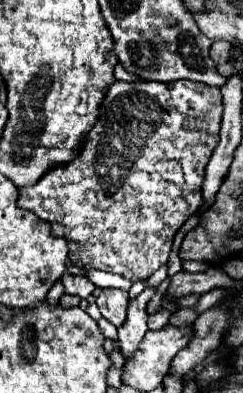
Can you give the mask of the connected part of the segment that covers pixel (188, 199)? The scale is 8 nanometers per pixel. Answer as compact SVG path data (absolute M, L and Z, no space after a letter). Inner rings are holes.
M115 82L109 90L107 96L101 104L101 114L97 124L93 126L93 130L87 134L85 144L81 154L59 168L53 168L51 172L47 172L35 186L31 188L21 188L21 196L19 196L19 206L33 210L39 218L45 218L51 224L51 230L55 236L61 236L67 240L69 244L69 260L71 264L79 266L81 270L103 270L103 272L111 272L111 274L119 274L131 282L145 282L157 268L161 268L163 264L167 264L169 260L169 252L173 246L173 238L177 234L177 230L185 224L185 220L197 212L197 208L203 204L203 196L201 196L201 184L205 178L205 166L215 150L215 146L219 144L219 122L221 122L221 90L215 86L203 86L201 82L173 82L173 84L159 84L159 82L137 82L137 84L129 84L129 82ZM191 120L201 120L201 124L197 124L195 130L189 130L187 124Z

